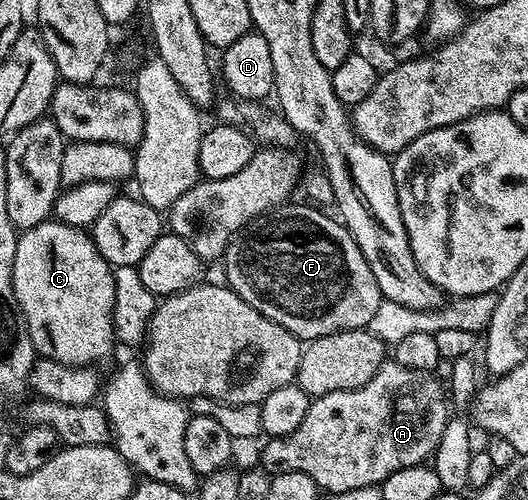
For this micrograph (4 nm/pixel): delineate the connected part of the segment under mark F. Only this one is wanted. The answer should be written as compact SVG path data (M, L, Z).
M310 203L294 204L279 205L277 209L255 217L242 232L230 238L224 254L225 284L240 295L248 307L260 311L260 315L272 319L272 323L280 323L280 327L303 342L349 329L367 328L384 298L380 287L376 287L376 275L372 275L360 247L356 247L341 220L330 218L326 214L329 212Z

